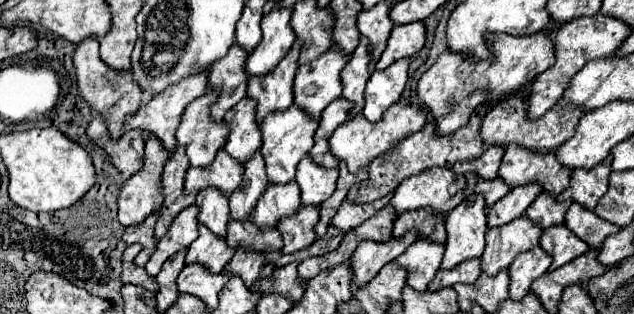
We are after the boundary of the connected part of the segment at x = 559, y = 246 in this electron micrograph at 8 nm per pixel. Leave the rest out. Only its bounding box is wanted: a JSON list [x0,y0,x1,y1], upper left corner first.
[539,226,589,270]

